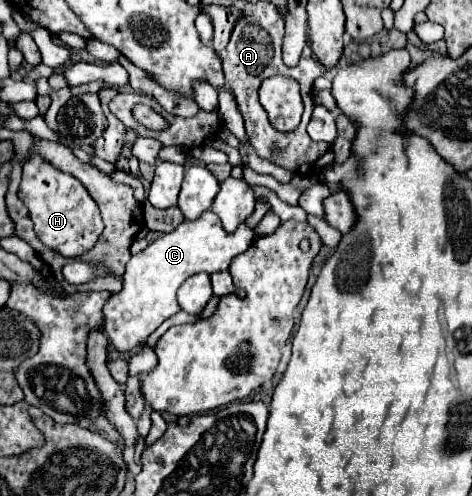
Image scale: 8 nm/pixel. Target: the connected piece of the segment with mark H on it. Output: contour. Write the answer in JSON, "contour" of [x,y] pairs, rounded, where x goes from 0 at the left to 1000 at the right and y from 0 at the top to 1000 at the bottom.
{"contour":[[[68,317],[51,329],[38,397],[59,417],[85,486],[131,518],[157,522],[178,514],[199,498],[208,474],[220,462],[208,413],[195,405],[178,373],[153,353],[114,341],[85,317]]]}

